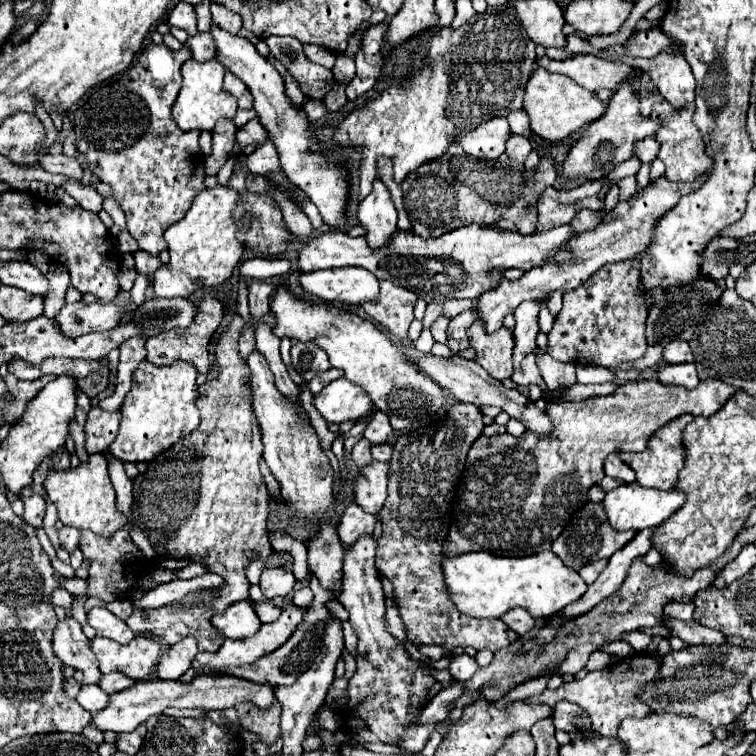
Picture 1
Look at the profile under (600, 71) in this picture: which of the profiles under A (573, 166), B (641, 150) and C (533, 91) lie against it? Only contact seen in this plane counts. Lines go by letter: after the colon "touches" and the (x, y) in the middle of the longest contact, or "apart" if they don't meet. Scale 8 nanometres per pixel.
A: touches (621, 83)
B: apart
C: touches (567, 76)

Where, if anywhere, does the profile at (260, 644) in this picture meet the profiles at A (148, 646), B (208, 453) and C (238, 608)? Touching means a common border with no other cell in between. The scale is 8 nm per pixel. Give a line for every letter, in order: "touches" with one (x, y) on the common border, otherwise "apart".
A: apart
B: touches (213, 651)
C: touches (245, 637)

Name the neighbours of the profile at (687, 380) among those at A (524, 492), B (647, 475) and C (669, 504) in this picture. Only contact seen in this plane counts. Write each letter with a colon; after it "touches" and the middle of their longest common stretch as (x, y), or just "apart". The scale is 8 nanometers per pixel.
A: touches (676, 385)
B: apart
C: apart

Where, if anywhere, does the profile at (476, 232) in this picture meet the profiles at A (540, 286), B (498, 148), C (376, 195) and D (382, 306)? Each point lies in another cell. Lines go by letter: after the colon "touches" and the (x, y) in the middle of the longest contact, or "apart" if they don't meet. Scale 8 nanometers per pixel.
A: touches (553, 259)
B: apart
C: touches (381, 245)
D: touches (401, 286)

